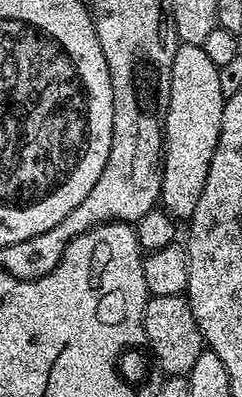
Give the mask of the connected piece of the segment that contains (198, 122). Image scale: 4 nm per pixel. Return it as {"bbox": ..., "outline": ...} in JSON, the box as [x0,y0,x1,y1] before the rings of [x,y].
{"bbox":[159,42,224,221],"outline":[[[180,42],[173,54],[173,66],[169,78],[169,106],[167,116],[163,120],[163,181],[159,191],[161,208],[176,221],[190,221],[193,210],[197,210],[201,190],[205,190],[205,178],[209,178],[213,150],[217,150],[217,142],[221,138],[224,103],[218,66],[212,62],[209,54],[205,54],[202,44]]]}

